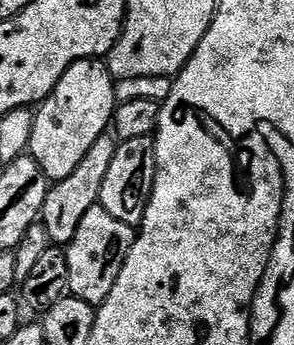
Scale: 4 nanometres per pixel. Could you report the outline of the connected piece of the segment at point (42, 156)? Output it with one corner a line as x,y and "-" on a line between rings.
106,60
78,61
65,71
65,75
61,75
55,90
35,109
29,156
39,164
48,182
54,183
73,175
73,171
77,171
77,163
89,155
89,147
93,147
93,143
97,143
97,139
108,132
117,104
115,85
117,86
116,78
108,71

